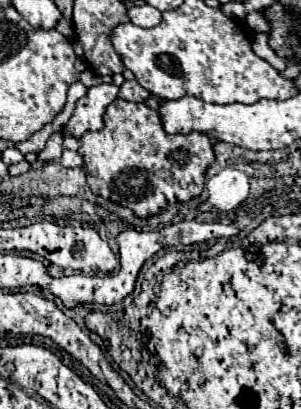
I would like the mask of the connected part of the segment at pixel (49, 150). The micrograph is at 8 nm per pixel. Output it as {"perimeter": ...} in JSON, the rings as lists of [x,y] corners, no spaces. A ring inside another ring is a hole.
{"perimeter":[[[52,135],[46,143],[46,147],[38,153],[38,161],[46,163],[46,161],[54,161],[60,159],[62,155],[62,135]]]}

